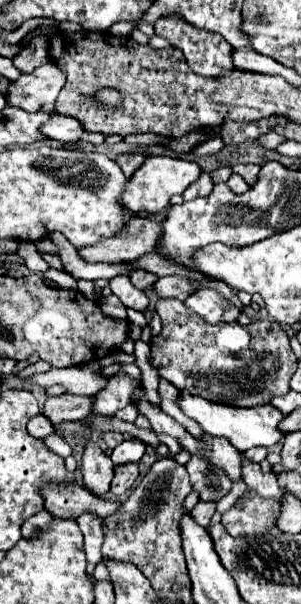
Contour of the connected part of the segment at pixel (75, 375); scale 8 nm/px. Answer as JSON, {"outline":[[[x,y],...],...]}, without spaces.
{"outline":[[[97,361],[85,365],[85,367],[69,367],[69,369],[51,369],[41,375],[29,377],[33,385],[41,387],[51,387],[51,385],[63,385],[67,393],[75,395],[89,395],[93,397],[105,383],[107,379],[101,377],[99,373],[101,365]]]}

